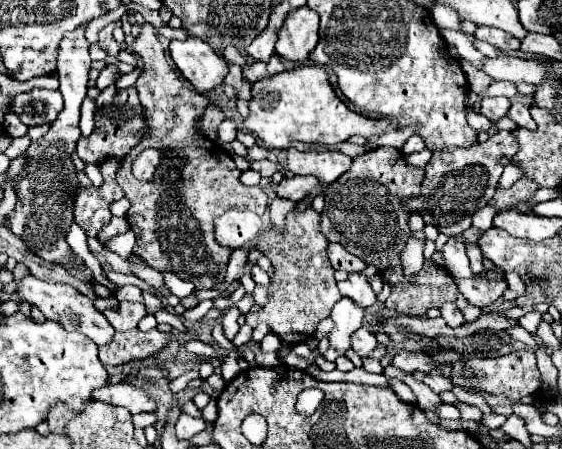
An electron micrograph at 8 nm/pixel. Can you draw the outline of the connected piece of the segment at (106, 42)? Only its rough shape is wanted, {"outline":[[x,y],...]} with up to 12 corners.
{"outline":[[121,20],[105,26],[99,32],[99,44],[109,56],[121,50],[113,38],[113,28]]}

